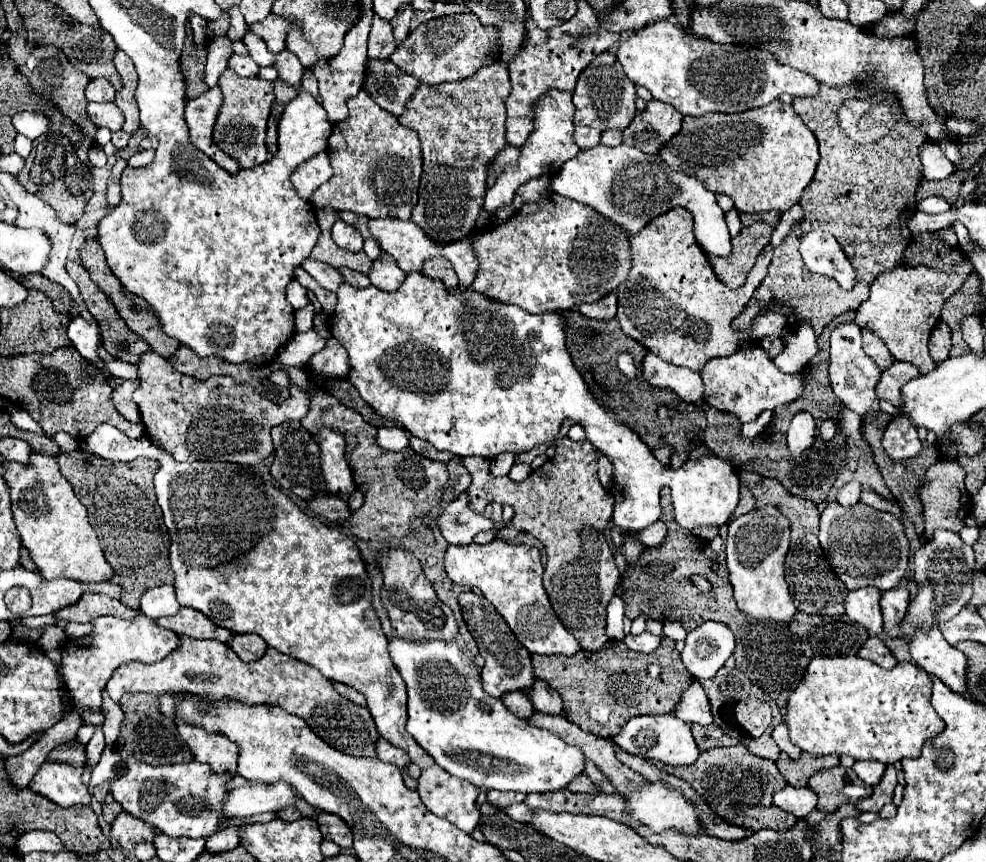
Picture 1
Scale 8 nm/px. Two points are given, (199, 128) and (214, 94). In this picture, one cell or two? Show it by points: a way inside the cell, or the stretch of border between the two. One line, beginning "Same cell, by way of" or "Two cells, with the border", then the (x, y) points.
Same cell, by way of (210, 112)

